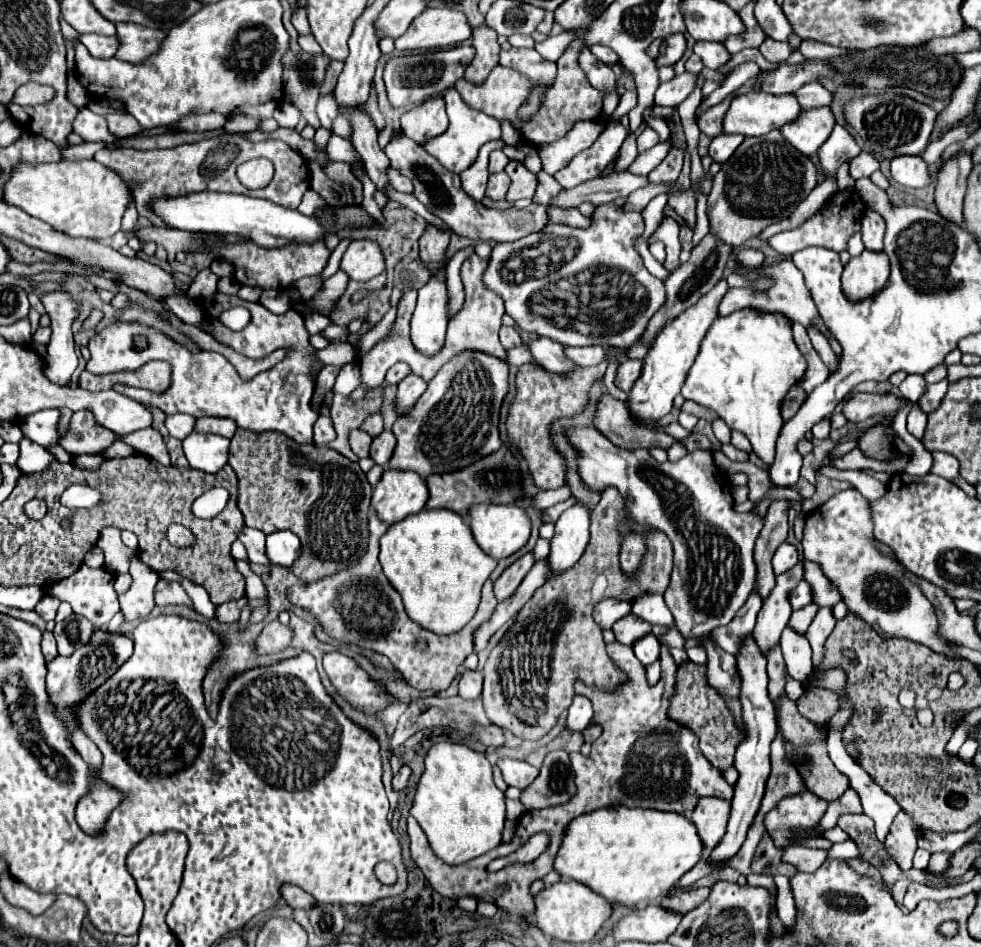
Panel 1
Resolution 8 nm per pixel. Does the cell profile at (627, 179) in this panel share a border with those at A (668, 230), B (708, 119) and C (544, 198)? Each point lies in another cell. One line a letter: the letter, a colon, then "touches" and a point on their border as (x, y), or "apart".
A: apart
B: apart
C: touches (556, 197)

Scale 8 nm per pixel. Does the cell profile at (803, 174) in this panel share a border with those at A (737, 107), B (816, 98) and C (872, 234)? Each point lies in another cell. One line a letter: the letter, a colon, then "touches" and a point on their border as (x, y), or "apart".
A: touches (763, 134)
B: apart
C: apart

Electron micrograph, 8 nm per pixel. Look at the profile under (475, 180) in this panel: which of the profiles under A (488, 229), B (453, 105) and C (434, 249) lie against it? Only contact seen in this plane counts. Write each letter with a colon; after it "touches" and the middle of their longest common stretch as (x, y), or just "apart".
A: touches (466, 191)
B: touches (478, 155)
C: apart

